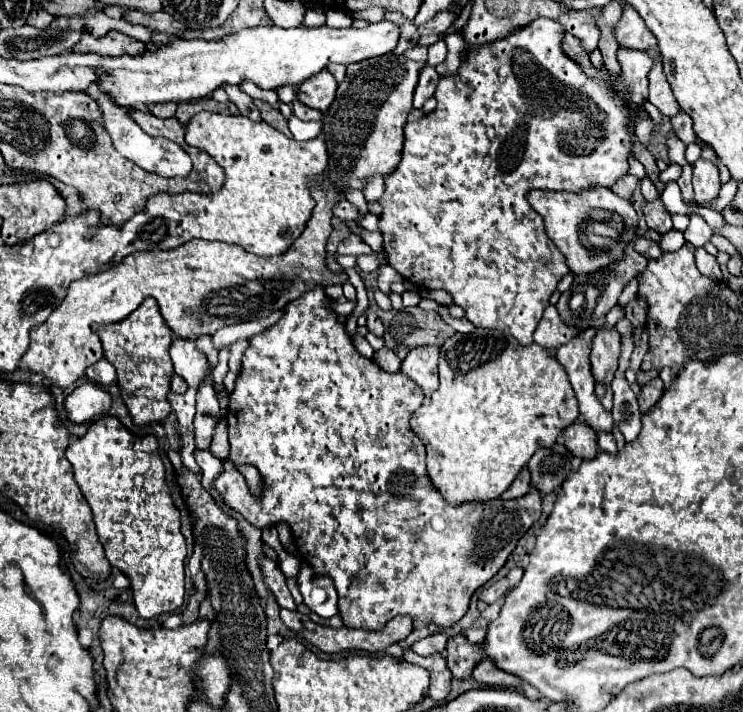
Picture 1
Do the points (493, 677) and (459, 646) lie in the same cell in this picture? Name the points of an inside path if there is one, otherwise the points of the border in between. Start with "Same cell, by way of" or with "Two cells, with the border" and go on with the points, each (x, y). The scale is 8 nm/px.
Two cells, with the border (471, 677), (472, 669), (475, 668), (475, 666), (481, 661), (481, 658), (483, 658), (484, 655)

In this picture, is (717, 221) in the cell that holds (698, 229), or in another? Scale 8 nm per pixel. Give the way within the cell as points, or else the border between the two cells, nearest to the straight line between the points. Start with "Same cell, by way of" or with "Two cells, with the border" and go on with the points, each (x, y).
Two cells, with the border (691, 210), (694, 210), (697, 214), (700, 214), (707, 221), (707, 224), (709, 224), (709, 226), (712, 229)

